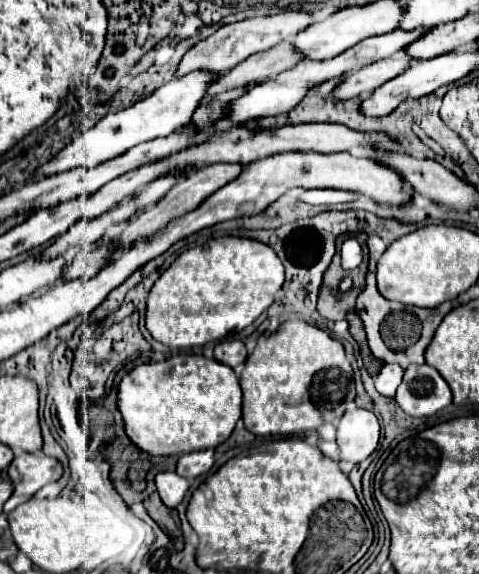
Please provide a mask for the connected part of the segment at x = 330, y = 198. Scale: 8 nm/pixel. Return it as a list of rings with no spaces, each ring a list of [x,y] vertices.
[[[307,190],[301,196],[303,202],[315,204],[315,206],[327,206],[327,204],[345,204],[345,202],[357,202],[359,194],[345,192],[345,190]]]

